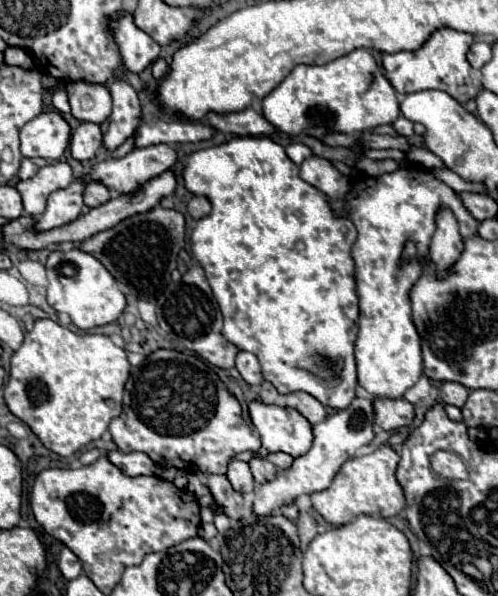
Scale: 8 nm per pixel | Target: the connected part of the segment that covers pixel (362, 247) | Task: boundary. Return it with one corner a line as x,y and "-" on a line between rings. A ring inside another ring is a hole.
415,163
379,177
355,177
347,203
351,207
349,219
359,233
351,247
361,311
359,335
355,343
357,381
373,397
401,399
423,373
421,343
411,321
409,303
409,289
421,275
421,265
413,261
399,267
403,243
409,237
417,243
419,255
427,255
439,207
449,207
455,213
463,237
477,235
479,221
473,219
473,215
463,207
459,195
451,187
435,179
429,169

